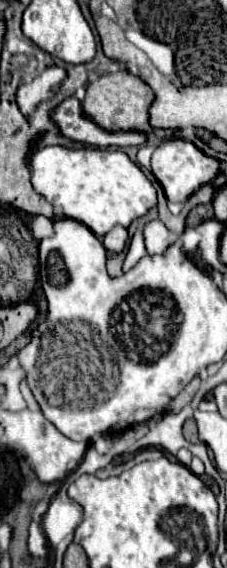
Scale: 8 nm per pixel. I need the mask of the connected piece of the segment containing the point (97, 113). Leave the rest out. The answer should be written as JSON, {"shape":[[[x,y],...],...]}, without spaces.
{"shape":[[[116,71],[110,75],[104,75],[102,79],[88,83],[86,97],[82,101],[82,113],[92,119],[96,125],[100,125],[104,131],[136,131],[136,133],[150,133],[152,127],[148,123],[148,107],[152,103],[154,95],[152,89],[138,77]]]}

